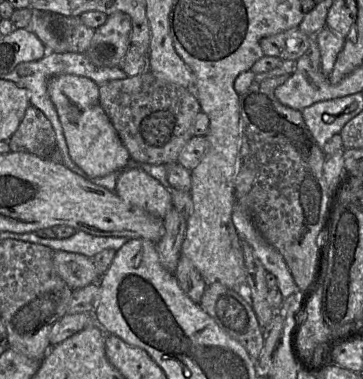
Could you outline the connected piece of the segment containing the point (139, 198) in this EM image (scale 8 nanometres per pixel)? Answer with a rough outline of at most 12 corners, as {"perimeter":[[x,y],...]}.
{"perimeter":[[141,169],[121,170],[115,193],[163,218],[170,188]]}

